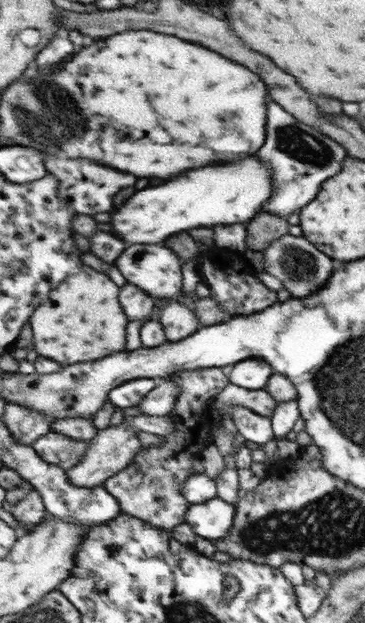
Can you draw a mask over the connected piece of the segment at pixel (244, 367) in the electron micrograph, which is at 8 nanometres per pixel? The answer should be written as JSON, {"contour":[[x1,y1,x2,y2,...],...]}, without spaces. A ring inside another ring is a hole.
{"contour":[[256,359,236,363,228,372,231,375,231,383,247,390,265,390,269,379,275,373,269,363]]}

